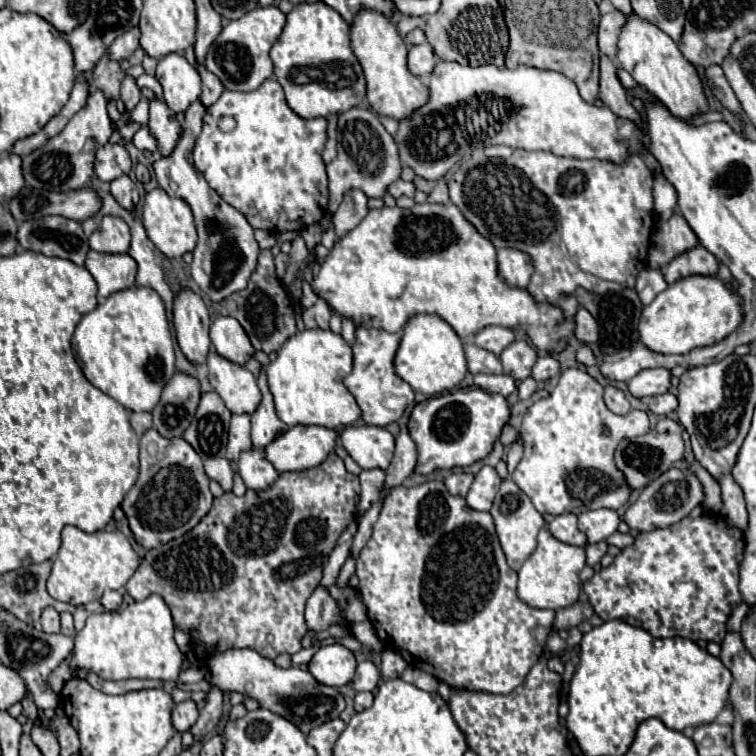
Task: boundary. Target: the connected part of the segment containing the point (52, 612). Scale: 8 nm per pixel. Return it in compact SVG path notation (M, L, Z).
M45 608L41 614L41 626L43 626L43 632L57 634L59 632L59 612L55 608Z

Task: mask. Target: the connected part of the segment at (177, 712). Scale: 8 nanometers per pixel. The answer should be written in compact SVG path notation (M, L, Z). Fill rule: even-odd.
M185 700L185 702L175 704L175 708L173 708L175 730L187 732L197 722L197 716L199 716L199 710L197 710L197 704L193 700Z

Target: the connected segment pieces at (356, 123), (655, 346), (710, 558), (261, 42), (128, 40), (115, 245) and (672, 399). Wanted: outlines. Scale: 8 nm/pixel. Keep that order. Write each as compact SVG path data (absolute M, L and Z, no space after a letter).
M351 108L339 114L337 122L337 158L327 164L327 178L329 178L329 214L333 214L343 194L351 188L365 192L367 198L383 198L389 184L399 180L401 174L401 160L397 154L397 144L393 136L383 128L379 118L369 108Z
M687 276L675 284L671 284L667 290L663 290L649 306L643 308L641 320L639 320L639 336L641 342L659 354L687 354L693 348L709 346L725 336L729 336L739 324L743 322L743 304L739 304L739 294L733 290L733 286L723 284L717 276Z
M703 514L697 518L687 516L671 528L657 528L637 534L635 542L623 548L609 568L597 570L595 576L583 584L583 590L601 620L619 618L631 626L641 626L655 638L681 636L693 642L721 642L727 634L727 620L731 616L729 610L743 602L737 590L743 548L743 532L731 526L721 514Z
M259 6L247 14L243 14L239 20L231 20L223 32L217 36L217 40L211 44L207 56L205 56L205 68L213 72L225 90L237 90L237 92L251 92L259 88L267 78L273 76L273 64L269 58L269 50L273 42L279 38L281 30L285 26L285 14L277 6Z
M139 26L131 28L129 32L125 32L123 36L119 36L111 48L109 48L109 54L115 58L115 60L123 60L123 58L129 58L137 46L139 46L139 38L141 38L141 32L139 32Z
M105 216L99 222L99 228L89 238L89 244L91 244L93 250L109 252L109 254L127 252L129 242L131 242L129 226L117 216Z
M665 392L665 394L659 394L659 396L651 396L647 400L647 406L649 406L649 410L653 414L667 416L677 408L677 396L673 396L671 392Z

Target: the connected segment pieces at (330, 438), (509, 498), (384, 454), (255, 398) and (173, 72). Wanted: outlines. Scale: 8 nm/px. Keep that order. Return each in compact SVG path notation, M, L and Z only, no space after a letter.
M293 426L267 448L267 460L277 472L307 470L319 466L335 448L337 430L323 426Z
M511 478L501 482L501 488L493 500L493 508L489 510L489 514L493 516L493 522L497 528L497 538L507 556L507 564L513 570L519 570L521 564L527 560L527 556L531 556L531 552L537 548L537 532L545 526L543 516L535 510L529 496L525 492L521 492L519 486Z
M367 424L343 428L341 444L363 470L387 470L395 450L395 438L387 428Z
M215 350L207 354L205 364L209 368L209 382L213 390L223 398L231 412L251 414L259 406L261 392L257 388L255 376L245 366L229 362Z
M167 54L157 64L157 80L163 86L165 104L173 112L185 112L201 96L201 78L183 54Z

